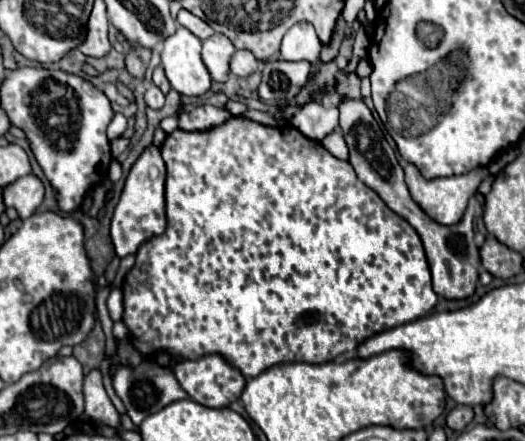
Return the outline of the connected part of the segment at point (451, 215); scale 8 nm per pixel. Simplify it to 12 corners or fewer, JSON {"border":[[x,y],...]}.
{"border":[[401,162],[413,200],[439,224],[457,224],[489,176],[425,178]]}

